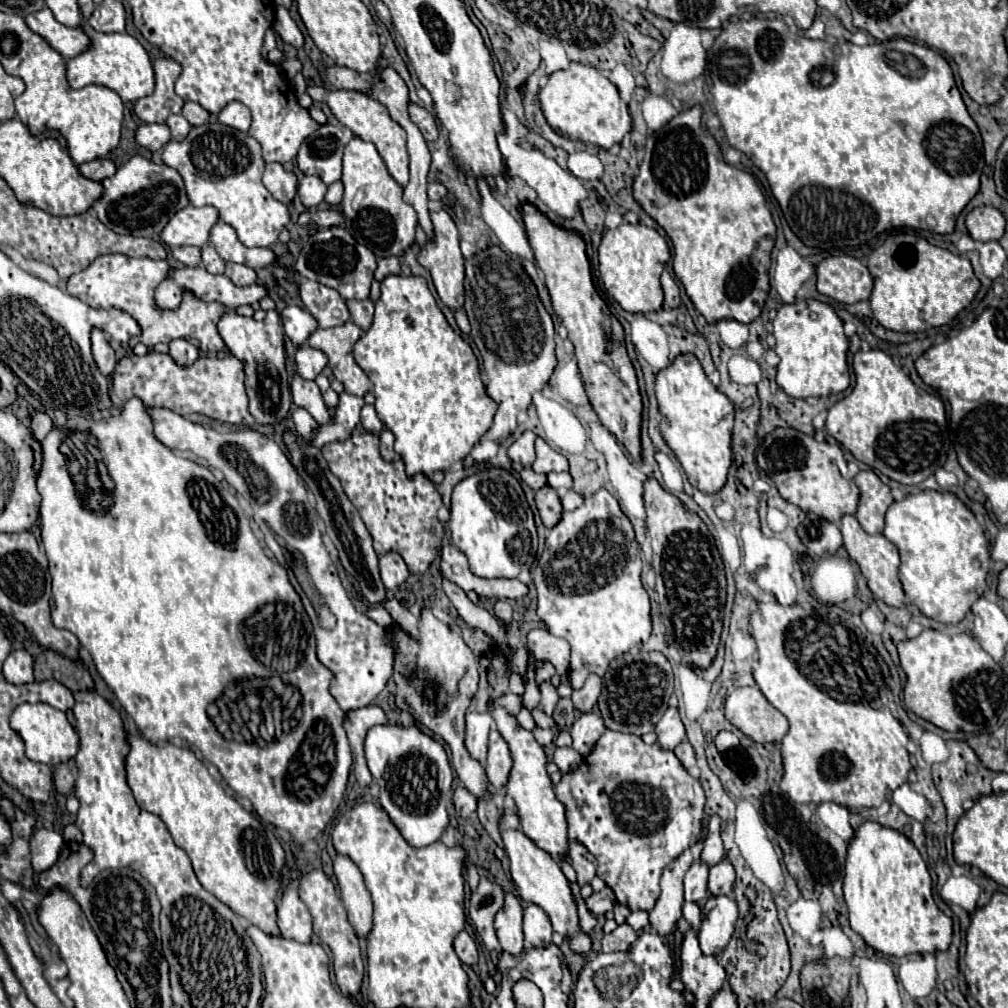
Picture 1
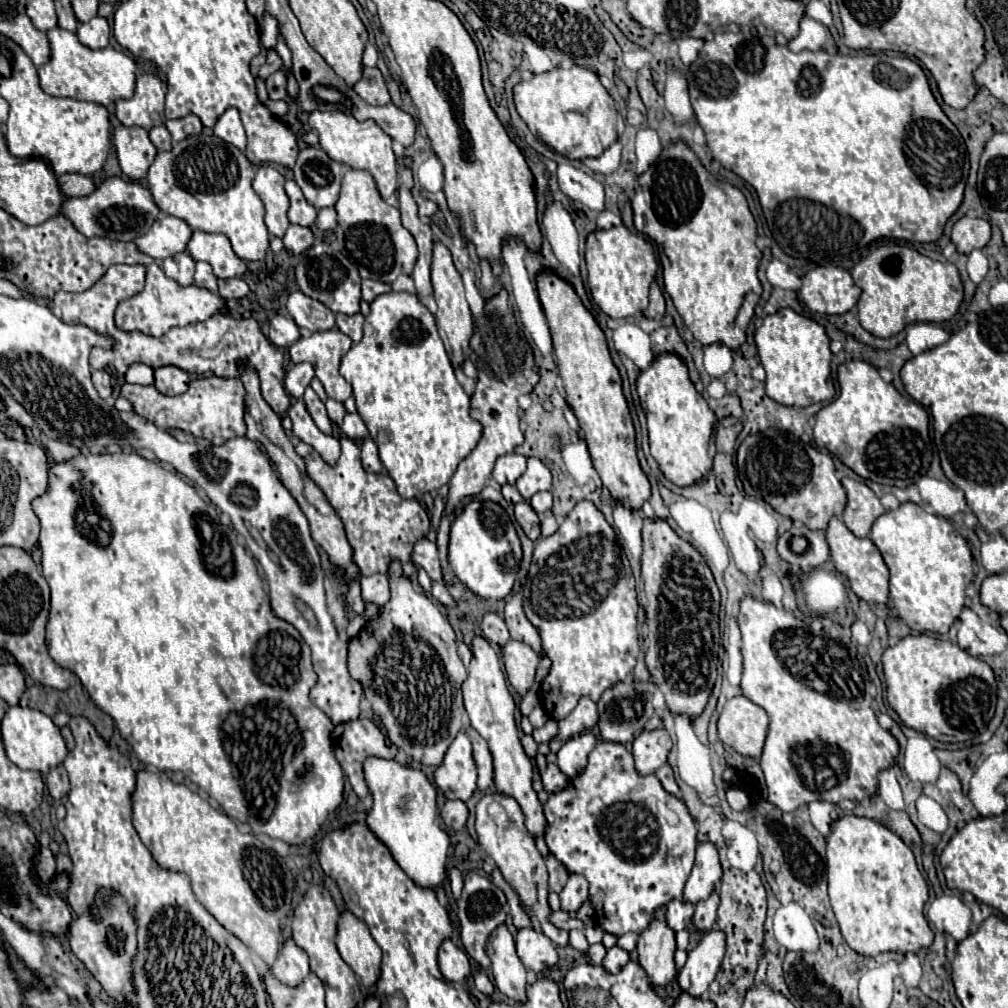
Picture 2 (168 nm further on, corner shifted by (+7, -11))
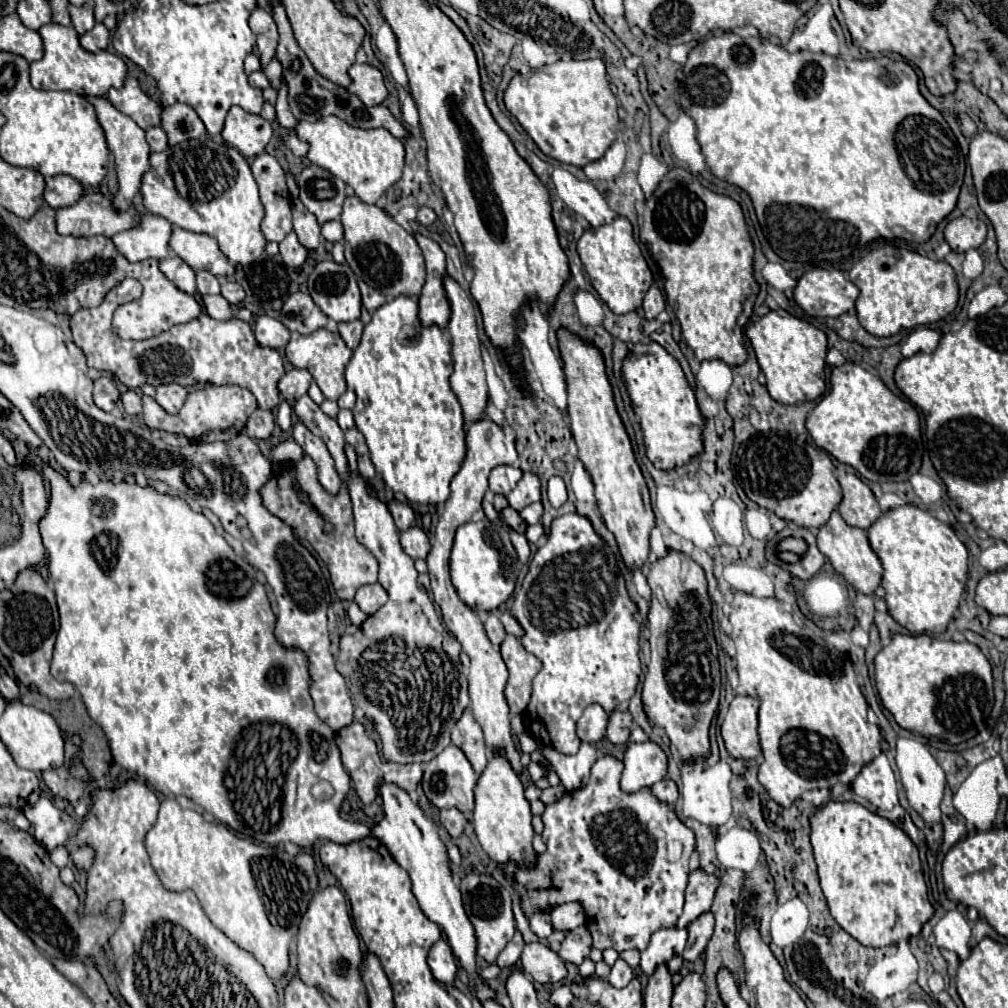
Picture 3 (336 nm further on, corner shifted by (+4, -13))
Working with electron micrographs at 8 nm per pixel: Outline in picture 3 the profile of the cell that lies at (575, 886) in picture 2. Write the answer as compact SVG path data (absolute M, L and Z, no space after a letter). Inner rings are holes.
M567 902L563 906L555 906L555 910L551 910L551 918L557 930L567 930L567 932L577 928L579 924L585 924L583 906L579 906L579 902Z

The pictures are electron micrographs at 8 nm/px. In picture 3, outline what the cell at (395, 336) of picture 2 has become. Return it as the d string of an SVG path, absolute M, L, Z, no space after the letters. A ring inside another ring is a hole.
M397 296L373 312L361 344L345 368L347 386L357 394L355 424L367 440L375 470L393 492L401 492L411 504L443 504L449 498L449 482L467 454L463 410L449 386L451 372L451 344L443 338L439 326L423 326L419 322L417 302L409 296Z

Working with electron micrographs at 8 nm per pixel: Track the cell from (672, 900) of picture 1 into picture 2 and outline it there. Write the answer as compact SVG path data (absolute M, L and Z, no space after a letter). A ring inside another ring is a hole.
M660 908L660 912L656 912L656 920L652 920L652 928L642 932L638 940L638 962L646 970L648 982L654 988L666 986L676 976L674 950L674 932L664 928L664 908Z

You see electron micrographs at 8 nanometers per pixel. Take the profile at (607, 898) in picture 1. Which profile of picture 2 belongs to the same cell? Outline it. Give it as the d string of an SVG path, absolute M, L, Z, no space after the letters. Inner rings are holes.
M560 910L558 912L550 912L548 914L548 922L558 926L558 928L562 928L562 930L574 930L574 928L584 930L584 924L578 918L570 918L566 912L560 912Z

